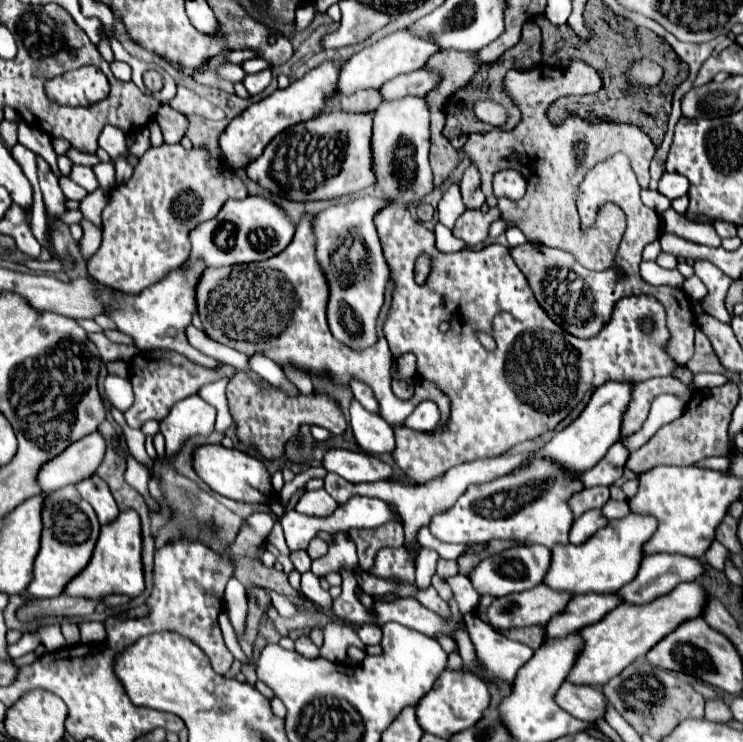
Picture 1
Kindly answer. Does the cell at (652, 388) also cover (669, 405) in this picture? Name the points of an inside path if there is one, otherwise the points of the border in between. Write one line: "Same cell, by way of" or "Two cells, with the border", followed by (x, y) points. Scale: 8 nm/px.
Two cells, with the border (624, 439), (643, 428), (654, 400), (662, 394), (673, 394), (685, 403)

